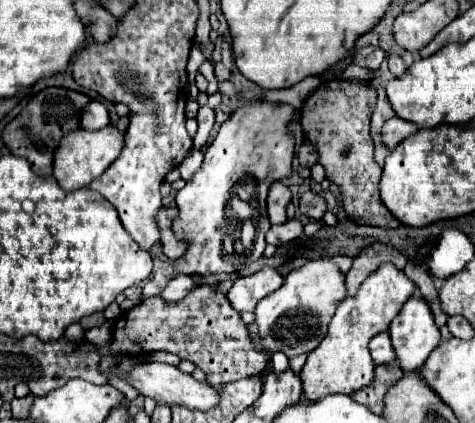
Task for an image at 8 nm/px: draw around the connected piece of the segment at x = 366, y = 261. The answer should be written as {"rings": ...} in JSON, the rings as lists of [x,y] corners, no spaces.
{"rings":[[[375,243],[371,247],[367,247],[359,257],[353,259],[353,267],[351,271],[345,275],[347,281],[347,293],[355,295],[359,285],[381,267],[381,263],[393,263],[395,267],[403,269],[407,259],[391,245],[383,245],[383,243]]]}

